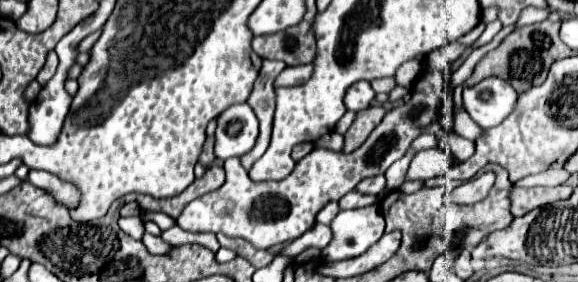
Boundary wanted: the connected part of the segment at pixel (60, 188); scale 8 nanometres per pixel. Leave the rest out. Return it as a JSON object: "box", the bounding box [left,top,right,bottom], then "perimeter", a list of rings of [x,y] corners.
{"box":[26,170,80,208],"perimeter":[[[30,170],[28,172],[28,178],[26,178],[30,184],[38,186],[38,188],[44,188],[48,192],[52,192],[52,196],[68,206],[68,208],[74,208],[78,204],[78,198],[80,198],[80,192],[76,192],[76,188],[70,184],[70,182],[64,182],[52,174],[46,174],[44,170]]]}

